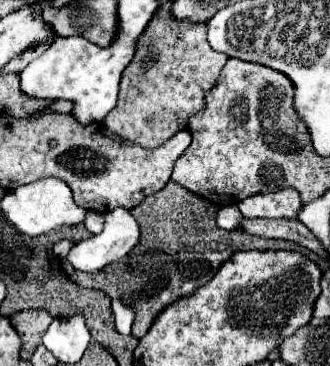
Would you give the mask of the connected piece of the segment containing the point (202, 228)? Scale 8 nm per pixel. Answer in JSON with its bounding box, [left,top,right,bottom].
[72,182,310,338]

